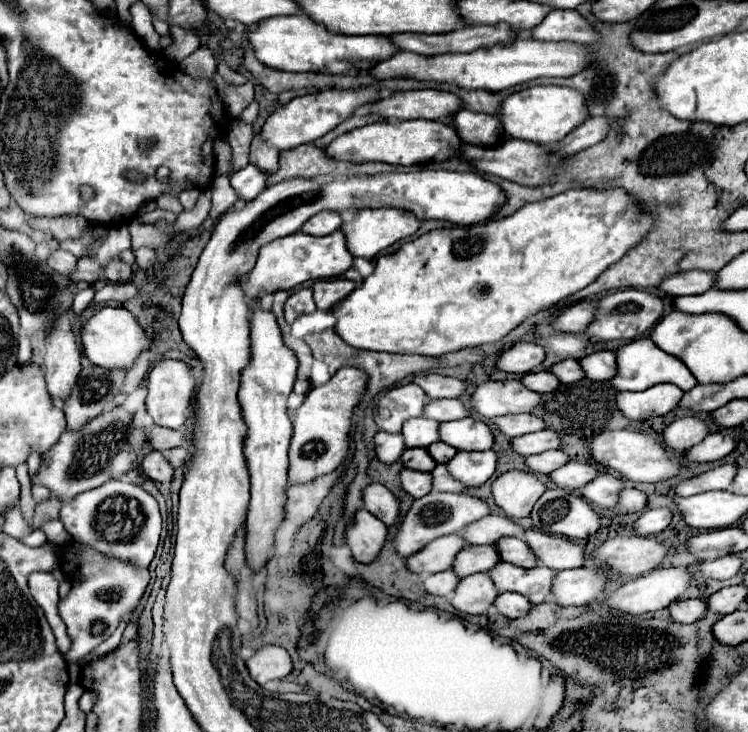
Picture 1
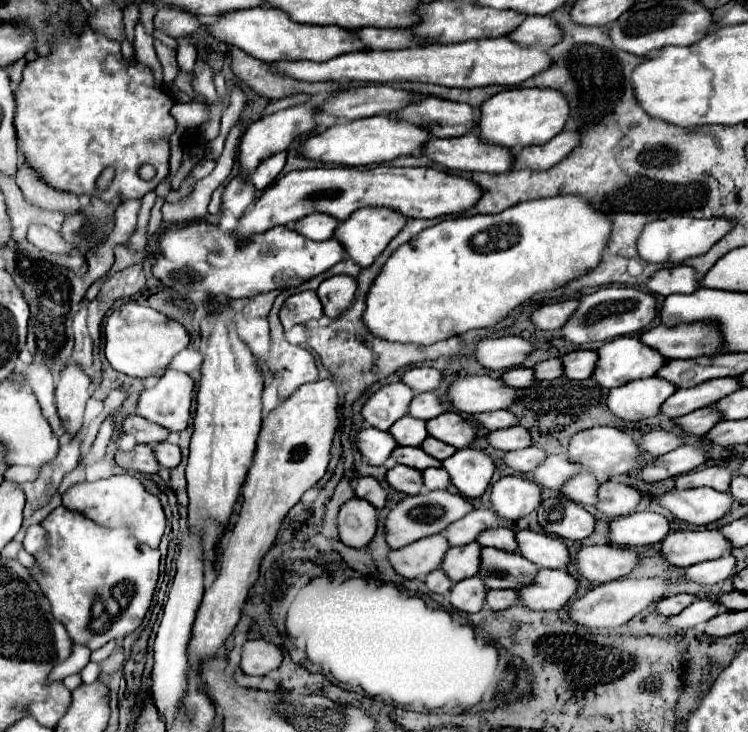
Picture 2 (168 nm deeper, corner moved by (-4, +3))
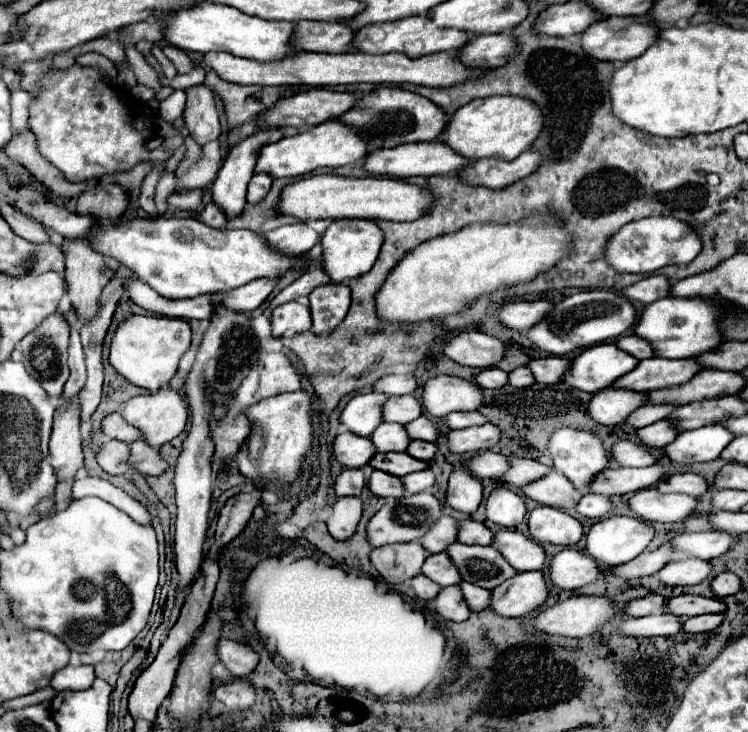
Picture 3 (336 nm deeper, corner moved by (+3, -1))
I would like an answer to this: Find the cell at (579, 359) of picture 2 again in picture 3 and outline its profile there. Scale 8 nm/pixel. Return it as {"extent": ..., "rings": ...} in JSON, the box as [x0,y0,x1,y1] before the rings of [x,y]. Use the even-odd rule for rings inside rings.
{"extent":[527,356,571,384],"rings":[[[549,356],[549,358],[531,360],[527,366],[531,368],[531,374],[535,374],[537,382],[541,382],[541,384],[557,384],[561,380],[563,372],[571,366],[571,362],[565,360],[565,358]]]}

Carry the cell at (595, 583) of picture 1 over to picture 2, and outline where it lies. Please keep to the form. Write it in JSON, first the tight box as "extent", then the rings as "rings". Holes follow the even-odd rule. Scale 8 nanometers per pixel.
{"extent":[518,570,578,610],"rings":[[[540,570],[536,582],[518,590],[520,604],[530,610],[560,610],[578,590],[578,580],[566,570]]]}

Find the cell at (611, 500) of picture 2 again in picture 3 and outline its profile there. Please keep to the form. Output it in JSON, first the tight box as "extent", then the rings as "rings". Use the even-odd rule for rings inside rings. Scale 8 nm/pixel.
{"extent":[577,494,611,518],"rings":[[[583,494],[583,498],[579,500],[577,504],[577,512],[581,516],[587,516],[587,518],[601,518],[609,512],[611,508],[611,502],[607,496],[601,496],[601,494]]]}

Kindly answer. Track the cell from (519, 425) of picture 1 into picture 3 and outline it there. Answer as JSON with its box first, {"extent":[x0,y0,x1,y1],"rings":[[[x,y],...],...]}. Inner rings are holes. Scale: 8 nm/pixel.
{"extent":[443,412,487,430],"rings":[[[451,412],[443,418],[445,426],[455,430],[455,428],[469,428],[469,426],[481,426],[487,422],[481,412]]]}

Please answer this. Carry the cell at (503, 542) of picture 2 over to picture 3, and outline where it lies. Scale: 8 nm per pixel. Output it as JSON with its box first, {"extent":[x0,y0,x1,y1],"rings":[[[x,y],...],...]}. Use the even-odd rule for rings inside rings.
{"extent":[457,520,493,546],"rings":[[[461,520],[459,522],[459,538],[457,538],[457,542],[487,546],[487,544],[493,544],[493,532],[481,522]]]}

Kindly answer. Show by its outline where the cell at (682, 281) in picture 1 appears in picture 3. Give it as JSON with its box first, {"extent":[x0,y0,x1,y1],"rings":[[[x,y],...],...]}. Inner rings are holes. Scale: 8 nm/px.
{"extent":[623,274,671,304],"rings":[[[653,274],[653,276],[647,276],[639,282],[635,282],[633,286],[625,288],[623,294],[631,300],[631,302],[641,302],[641,304],[651,304],[659,298],[665,298],[669,296],[669,288],[671,288],[671,282],[661,276],[661,274]]]}

